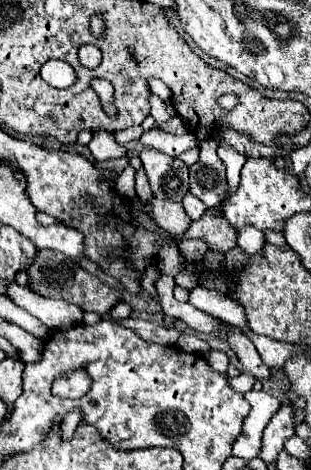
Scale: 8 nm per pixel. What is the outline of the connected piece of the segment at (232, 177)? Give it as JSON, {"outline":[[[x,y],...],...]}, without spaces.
{"outline":[[[219,146],[217,154],[226,166],[226,176],[229,188],[237,188],[240,182],[240,172],[246,162],[246,157],[229,146]]]}

